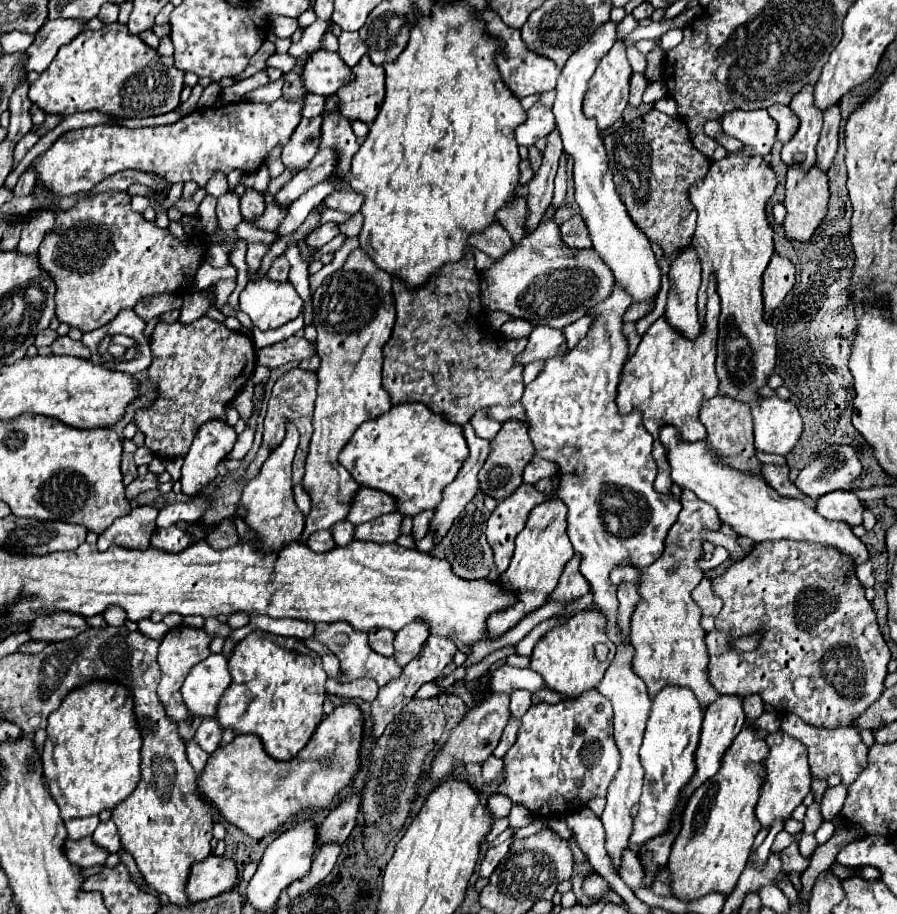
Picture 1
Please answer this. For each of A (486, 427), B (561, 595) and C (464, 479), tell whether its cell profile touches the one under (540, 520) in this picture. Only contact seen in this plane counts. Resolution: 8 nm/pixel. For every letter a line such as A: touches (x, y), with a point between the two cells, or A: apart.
A: apart
B: touches (560, 576)
C: apart

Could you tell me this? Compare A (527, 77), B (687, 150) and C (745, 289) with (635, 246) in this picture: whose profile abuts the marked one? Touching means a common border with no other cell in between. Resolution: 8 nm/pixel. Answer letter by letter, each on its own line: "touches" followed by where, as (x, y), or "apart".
A: touches (557, 79)
B: touches (619, 195)
C: apart

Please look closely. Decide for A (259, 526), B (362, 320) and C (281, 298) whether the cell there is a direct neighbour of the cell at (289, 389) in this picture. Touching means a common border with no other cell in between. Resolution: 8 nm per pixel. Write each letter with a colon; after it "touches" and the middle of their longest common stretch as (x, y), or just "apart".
A: touches (277, 446)
B: touches (305, 459)
C: apart

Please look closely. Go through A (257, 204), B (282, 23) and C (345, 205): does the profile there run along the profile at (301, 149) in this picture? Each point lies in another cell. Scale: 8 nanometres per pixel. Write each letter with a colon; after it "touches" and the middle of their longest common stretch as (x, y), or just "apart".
A: apart
B: apart
C: apart

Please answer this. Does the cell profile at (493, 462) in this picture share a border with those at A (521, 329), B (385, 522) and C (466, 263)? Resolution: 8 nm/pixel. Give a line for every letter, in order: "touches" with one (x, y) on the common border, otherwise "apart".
A: apart
B: apart
C: touches (516, 420)

